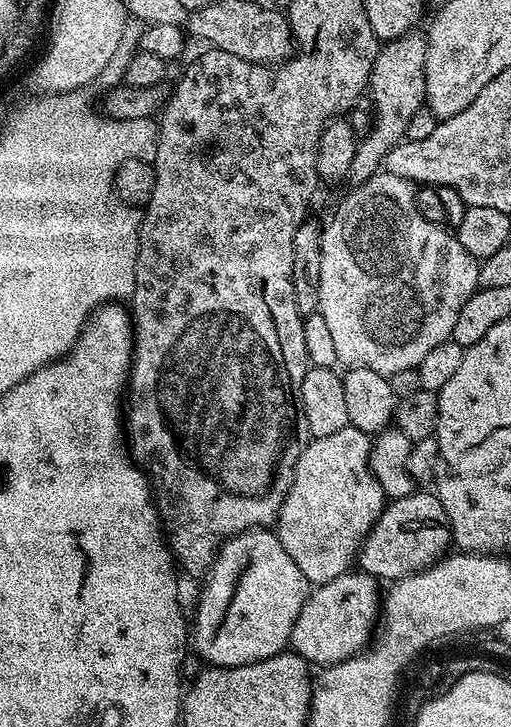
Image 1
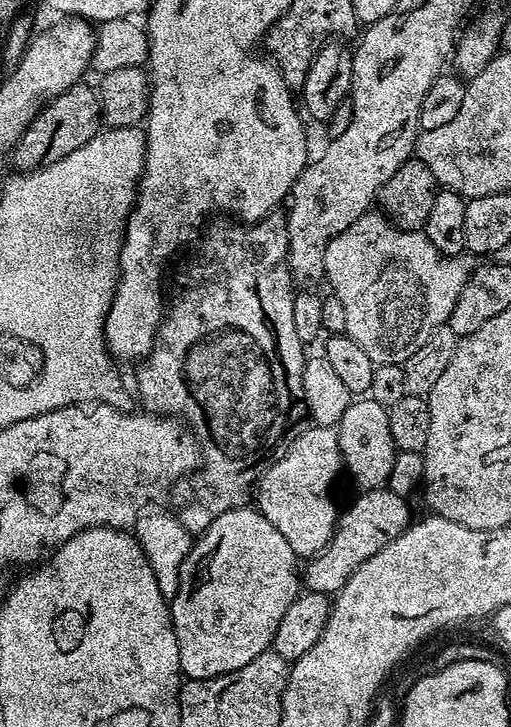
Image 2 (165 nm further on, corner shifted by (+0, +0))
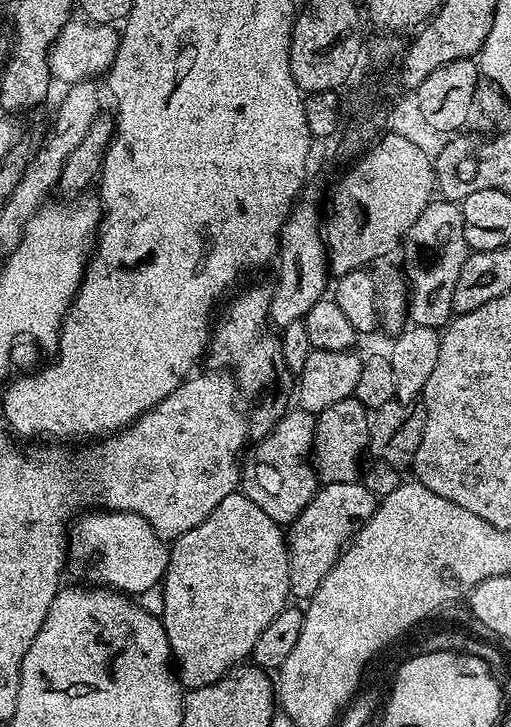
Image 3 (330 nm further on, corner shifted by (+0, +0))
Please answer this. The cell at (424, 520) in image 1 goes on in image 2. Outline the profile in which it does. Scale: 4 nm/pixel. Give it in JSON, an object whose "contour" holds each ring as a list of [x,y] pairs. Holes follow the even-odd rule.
{"contour":[[[386,486],[370,488],[359,493],[360,497],[339,513],[336,529],[332,531],[330,542],[322,551],[316,553],[302,568],[302,584],[309,592],[323,592],[335,594],[342,586],[382,546],[386,546],[394,538],[405,532],[409,524],[413,523],[412,508],[405,497],[394,494]]]}

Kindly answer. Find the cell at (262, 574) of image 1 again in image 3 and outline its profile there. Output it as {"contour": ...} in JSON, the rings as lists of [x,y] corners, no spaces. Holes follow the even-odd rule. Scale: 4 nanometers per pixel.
{"contour":[[[239,491],[231,492],[226,498],[222,498],[222,502],[218,502],[218,506],[212,511],[210,518],[206,518],[206,522],[194,526],[194,530],[186,530],[186,534],[182,534],[171,541],[168,553],[168,569],[165,570],[162,581],[162,589],[164,588],[162,623],[166,630],[168,645],[172,651],[174,671],[181,685],[188,690],[210,686],[223,678],[230,669],[245,663],[251,657],[254,642],[258,642],[262,630],[266,630],[266,626],[270,626],[270,622],[274,622],[274,618],[278,618],[278,614],[289,603],[289,586],[290,566],[288,565],[288,542],[285,529],[276,524],[274,518],[270,518],[270,514],[258,510],[258,506],[254,506],[254,502],[250,502],[250,498],[246,498]]]}

